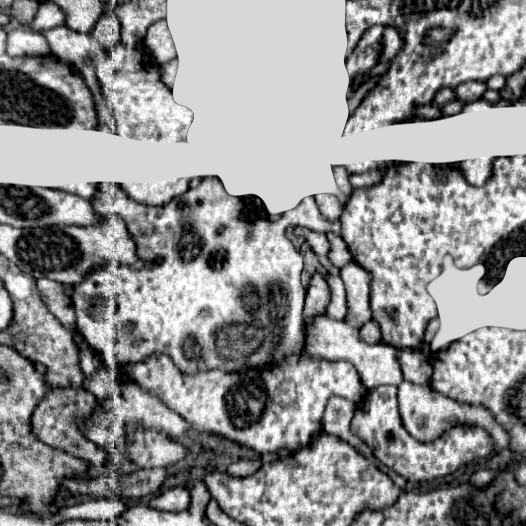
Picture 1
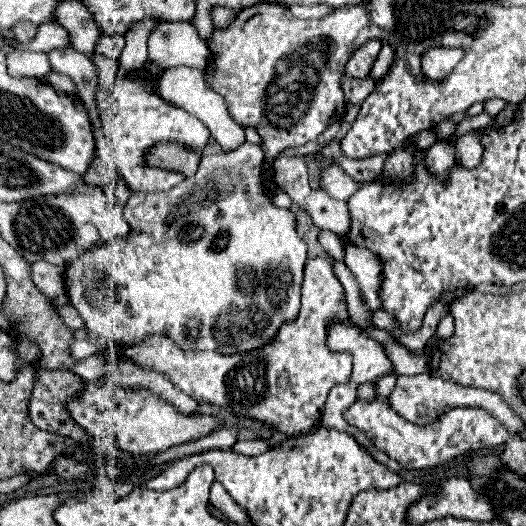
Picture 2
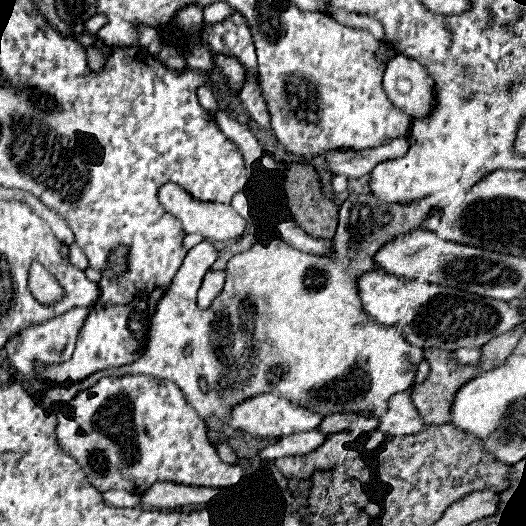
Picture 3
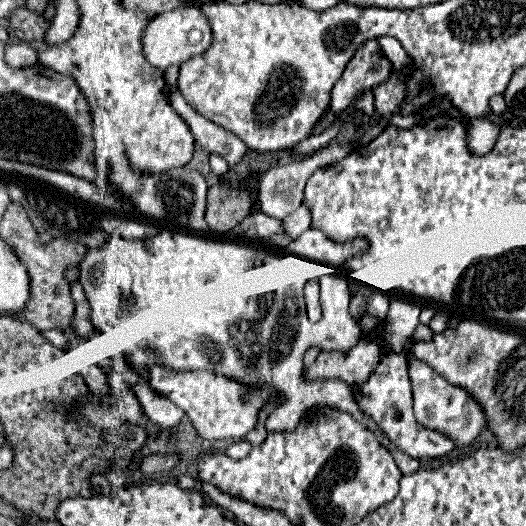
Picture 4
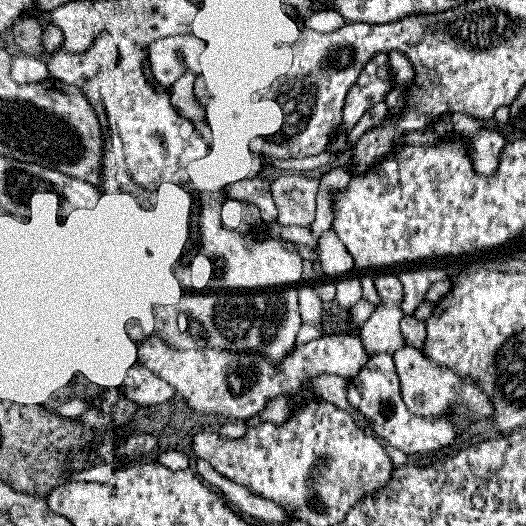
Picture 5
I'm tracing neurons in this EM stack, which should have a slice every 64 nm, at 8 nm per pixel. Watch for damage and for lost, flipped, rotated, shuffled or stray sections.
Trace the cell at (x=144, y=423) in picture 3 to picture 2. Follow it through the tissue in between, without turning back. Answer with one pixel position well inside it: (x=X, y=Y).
(x=304, y=485)

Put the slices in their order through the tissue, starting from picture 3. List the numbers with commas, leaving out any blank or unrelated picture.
3, 4, 5, 1, 2

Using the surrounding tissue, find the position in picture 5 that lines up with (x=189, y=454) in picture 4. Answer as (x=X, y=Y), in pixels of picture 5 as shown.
(x=179, y=432)

